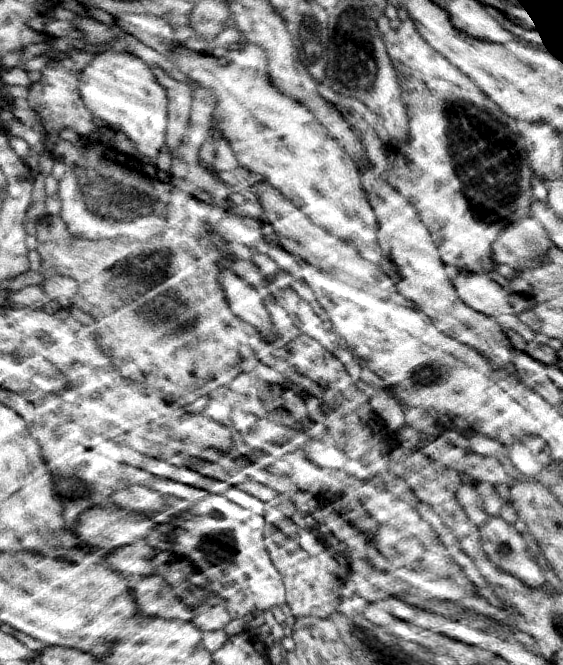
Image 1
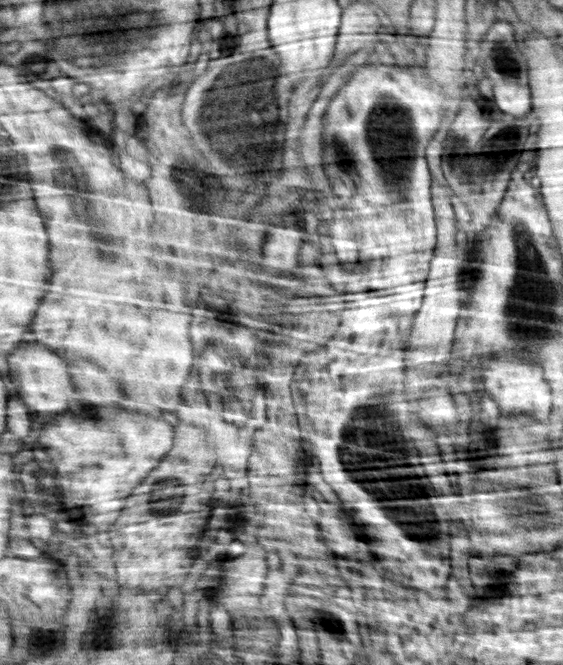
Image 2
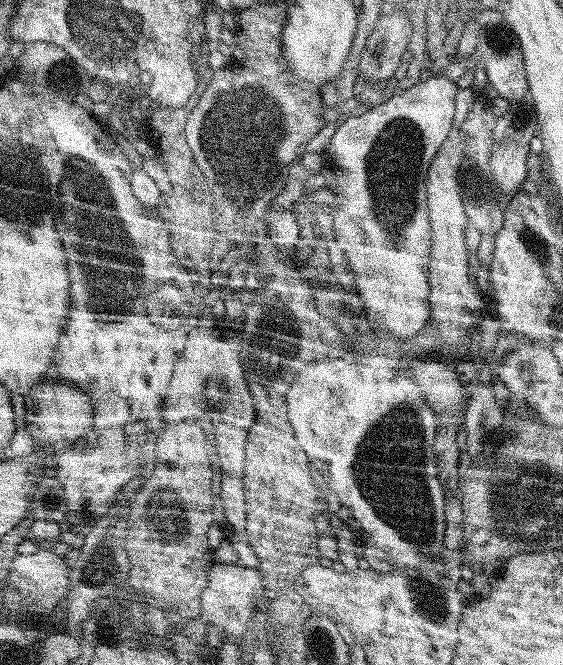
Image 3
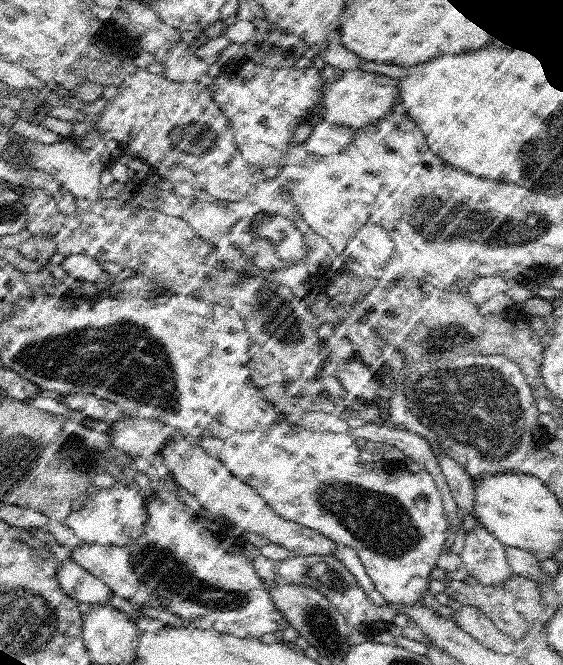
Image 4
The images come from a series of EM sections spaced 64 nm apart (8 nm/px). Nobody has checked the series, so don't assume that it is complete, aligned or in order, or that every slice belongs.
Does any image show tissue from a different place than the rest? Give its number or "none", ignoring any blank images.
none

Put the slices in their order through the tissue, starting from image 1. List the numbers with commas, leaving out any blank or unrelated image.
1, 2, 4, 3

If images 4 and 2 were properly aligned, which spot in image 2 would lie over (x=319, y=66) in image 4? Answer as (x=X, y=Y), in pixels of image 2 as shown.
(x=35, y=437)

